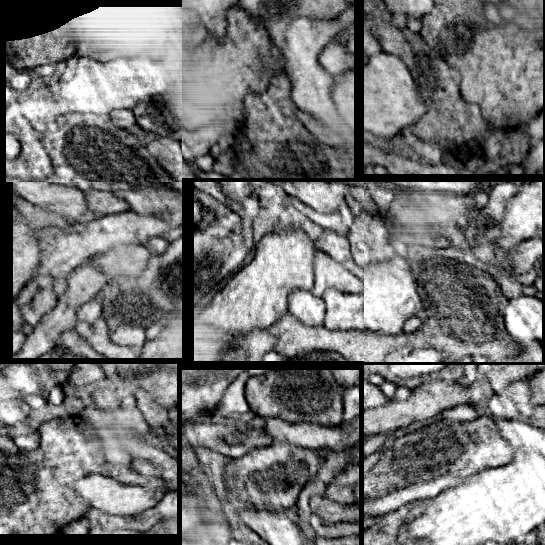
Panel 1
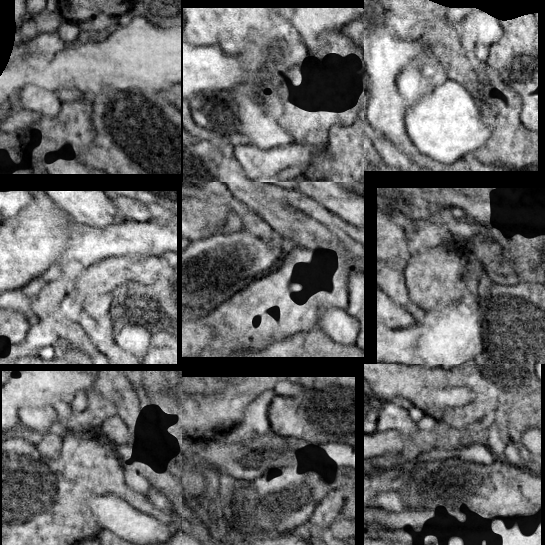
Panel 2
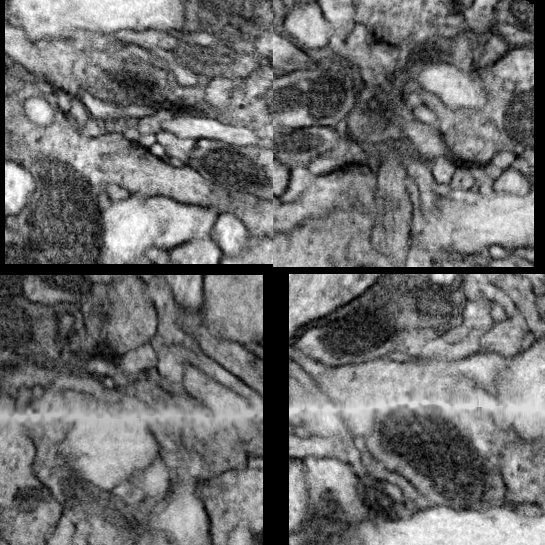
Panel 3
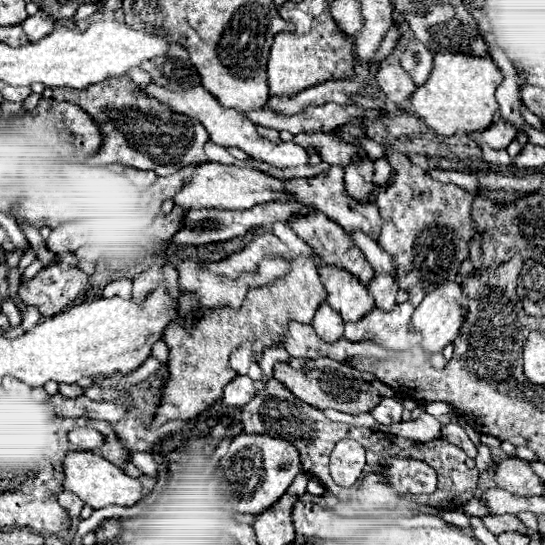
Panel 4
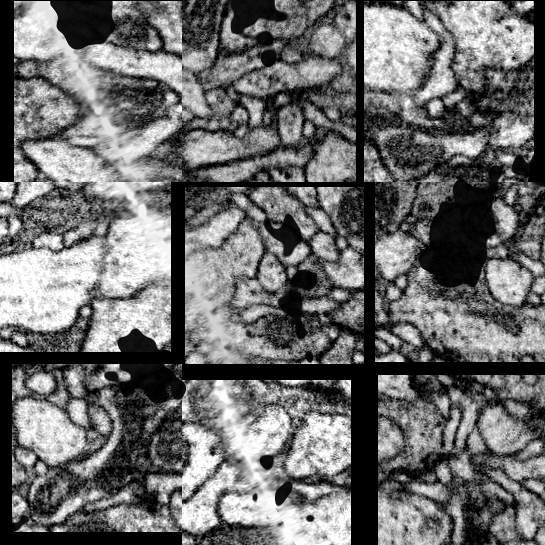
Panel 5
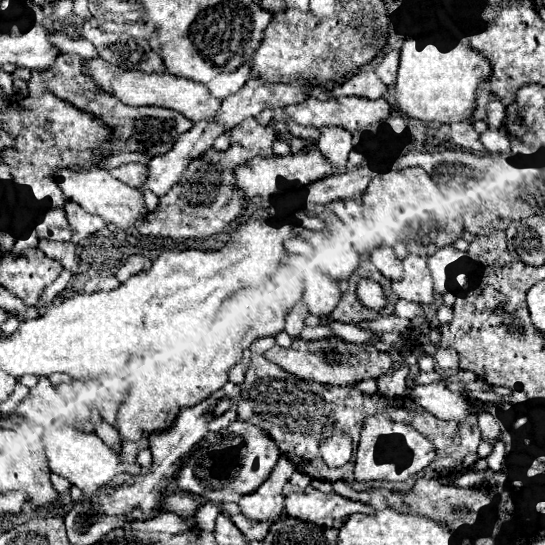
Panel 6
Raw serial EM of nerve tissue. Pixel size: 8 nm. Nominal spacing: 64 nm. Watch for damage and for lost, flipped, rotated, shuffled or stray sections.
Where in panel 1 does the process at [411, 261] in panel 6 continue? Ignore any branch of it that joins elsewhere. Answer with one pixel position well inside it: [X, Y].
[346, 312]

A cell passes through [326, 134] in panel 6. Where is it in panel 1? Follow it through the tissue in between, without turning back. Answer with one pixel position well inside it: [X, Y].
[340, 221]

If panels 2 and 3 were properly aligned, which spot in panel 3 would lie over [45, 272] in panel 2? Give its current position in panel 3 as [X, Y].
[533, 342]

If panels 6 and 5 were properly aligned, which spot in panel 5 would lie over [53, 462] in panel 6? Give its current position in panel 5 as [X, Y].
[16, 433]

